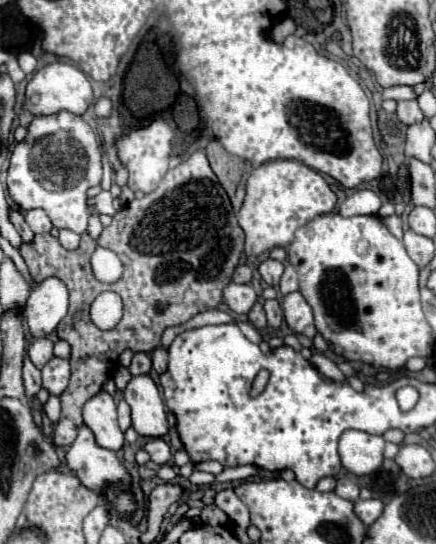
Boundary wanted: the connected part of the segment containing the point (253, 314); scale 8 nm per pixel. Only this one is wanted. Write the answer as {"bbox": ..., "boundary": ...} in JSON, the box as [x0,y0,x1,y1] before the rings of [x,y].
{"bbox":[248,303,266,329],"boundary":[[[256,303],[256,305],[252,307],[252,311],[248,313],[248,319],[250,319],[250,323],[252,323],[256,329],[264,329],[264,327],[266,327],[266,313],[264,313],[262,303]]]}

